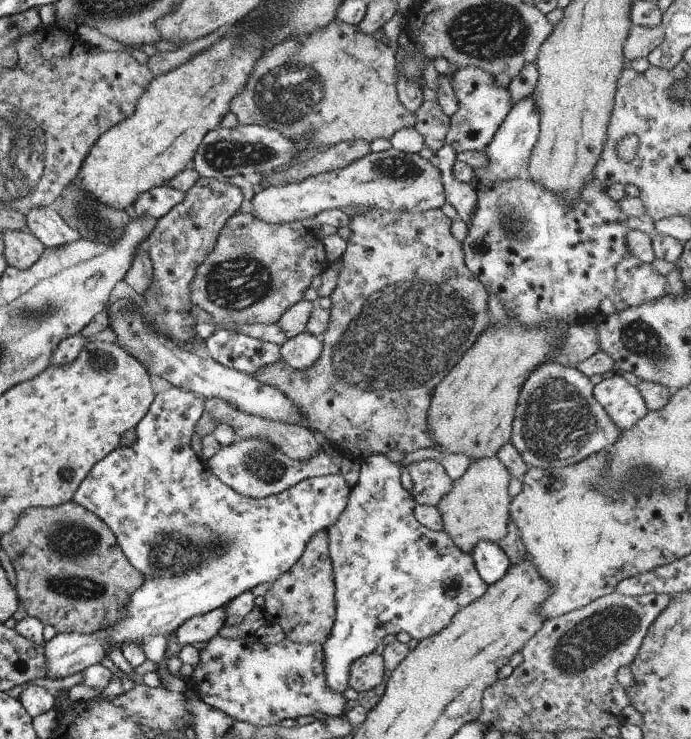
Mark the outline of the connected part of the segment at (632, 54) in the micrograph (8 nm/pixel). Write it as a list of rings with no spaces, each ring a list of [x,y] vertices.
[[[661,24],[653,27],[631,25],[622,48],[623,56],[630,61],[634,58],[645,58],[651,50],[661,44],[661,40],[663,40]]]

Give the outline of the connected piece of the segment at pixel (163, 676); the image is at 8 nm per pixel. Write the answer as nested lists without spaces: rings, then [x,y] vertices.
[[[170,387],[167,390],[157,393],[154,396],[153,402],[149,405],[147,414],[134,426],[135,440],[133,440],[129,446],[118,446],[114,448],[105,458],[99,459],[97,464],[87,472],[85,478],[83,478],[81,484],[79,484],[77,490],[73,493],[73,502],[76,502],[81,508],[85,508],[85,510],[95,514],[97,518],[100,518],[109,527],[109,530],[114,534],[117,544],[129,564],[143,576],[143,584],[129,596],[129,600],[127,600],[127,604],[125,604],[125,616],[123,616],[119,622],[109,624],[109,626],[99,628],[99,630],[89,634],[56,633],[50,640],[45,641],[42,644],[43,658],[45,658],[45,676],[43,676],[43,678],[57,680],[81,672],[85,670],[85,668],[101,662],[103,658],[107,657],[109,650],[111,650],[113,646],[115,646],[115,648],[121,648],[123,644],[131,642],[131,644],[139,646],[139,648],[143,650],[145,658],[151,660],[157,667],[154,674],[158,677],[162,687],[165,688],[165,690],[169,690],[169,692],[182,694],[186,689],[184,680],[182,680],[182,677],[179,675],[175,676],[170,674],[165,663],[164,652],[167,647],[169,634],[180,624],[183,624],[185,620],[191,618],[191,616],[205,614],[205,612],[219,608],[219,606],[227,604],[238,594],[251,590],[253,586],[257,586],[257,584],[263,582],[273,582],[276,578],[279,578],[281,574],[287,572],[287,570],[297,562],[297,559],[301,556],[305,548],[305,544],[309,542],[309,538],[311,538],[315,532],[326,530],[331,524],[335,524],[337,518],[339,518],[339,514],[343,512],[351,487],[345,485],[345,478],[343,478],[341,473],[302,480],[286,488],[283,492],[267,496],[267,498],[254,499],[233,492],[231,488],[225,486],[225,484],[210,471],[205,462],[197,458],[191,448],[193,444],[191,436],[195,430],[195,422],[199,420],[199,416],[201,416],[203,410],[202,399],[193,396],[191,392],[185,391],[183,388]]]

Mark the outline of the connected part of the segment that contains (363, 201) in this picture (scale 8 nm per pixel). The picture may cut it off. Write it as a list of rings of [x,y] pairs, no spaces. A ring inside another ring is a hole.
[[[393,147],[380,152],[370,152],[339,170],[309,176],[301,182],[255,190],[249,202],[252,206],[249,214],[255,220],[271,224],[313,218],[319,212],[331,208],[350,212],[352,206],[365,206],[413,213],[440,209],[446,203],[441,174],[435,162],[421,158],[418,153],[405,153]]]

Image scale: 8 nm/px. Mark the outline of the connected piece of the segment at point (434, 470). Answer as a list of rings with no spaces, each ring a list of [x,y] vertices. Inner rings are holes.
[[[432,459],[421,460],[405,466],[410,475],[412,487],[409,491],[415,505],[436,507],[441,496],[451,490],[452,480],[441,464]]]

